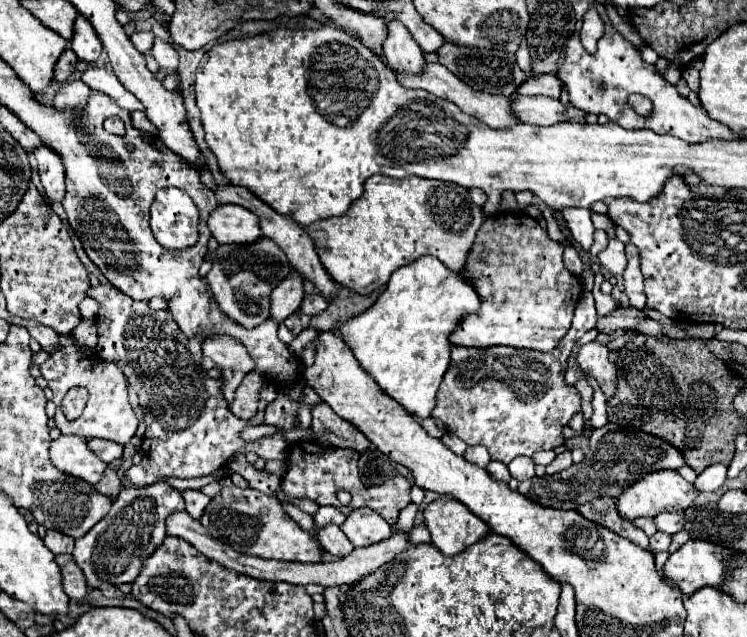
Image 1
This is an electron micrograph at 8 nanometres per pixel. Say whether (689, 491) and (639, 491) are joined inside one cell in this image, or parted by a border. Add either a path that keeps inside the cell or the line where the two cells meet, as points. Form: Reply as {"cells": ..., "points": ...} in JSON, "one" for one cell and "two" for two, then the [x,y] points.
{"cells":"one","points":[[690,497]]}

